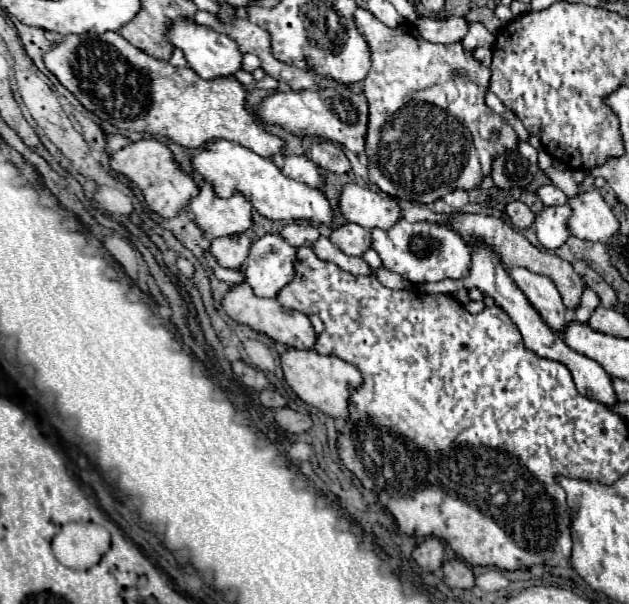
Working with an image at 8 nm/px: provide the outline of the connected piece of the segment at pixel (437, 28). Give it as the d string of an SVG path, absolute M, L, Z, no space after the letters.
M418 16L418 20L414 24L416 24L418 32L422 34L422 38L436 42L436 44L460 42L468 32L466 20L458 18L458 16L448 16L442 20L436 20L432 16Z

